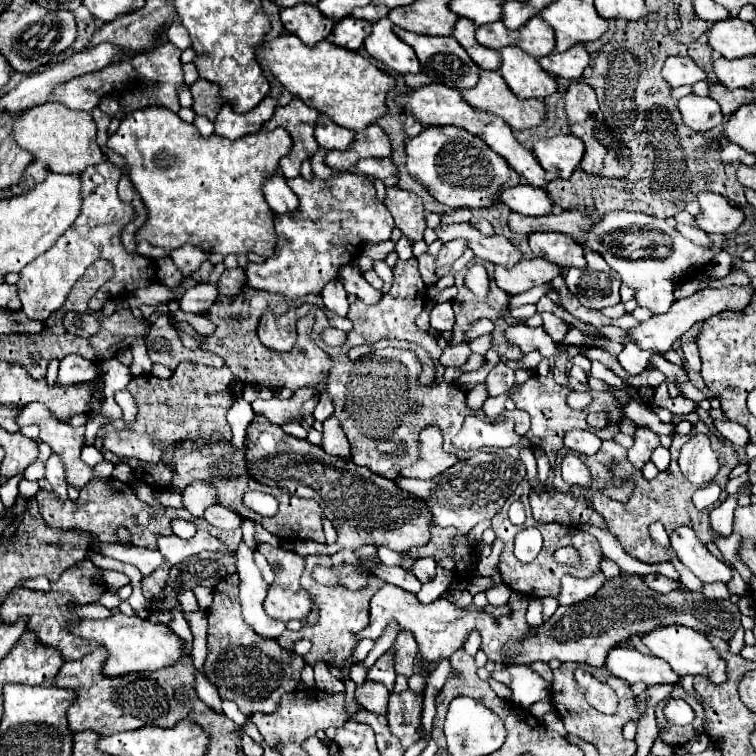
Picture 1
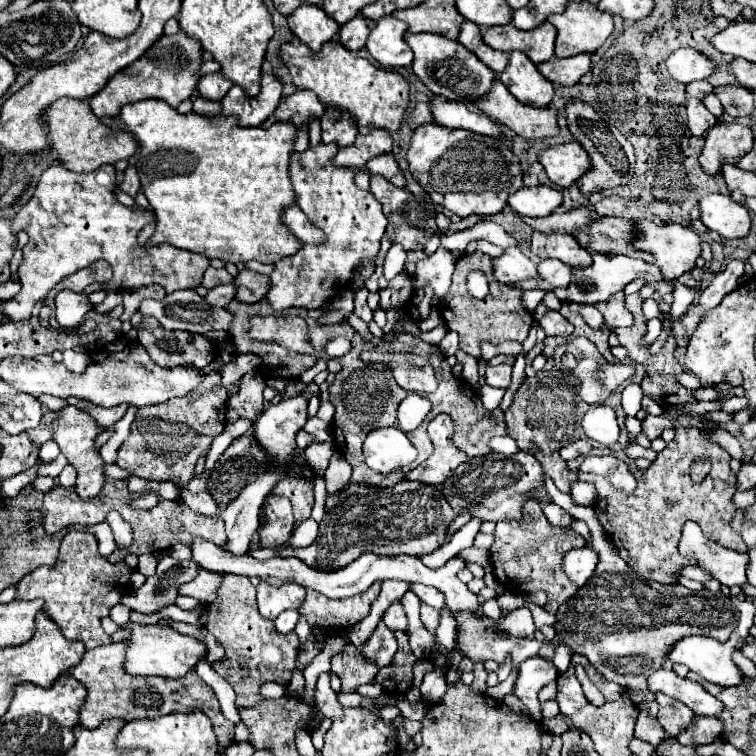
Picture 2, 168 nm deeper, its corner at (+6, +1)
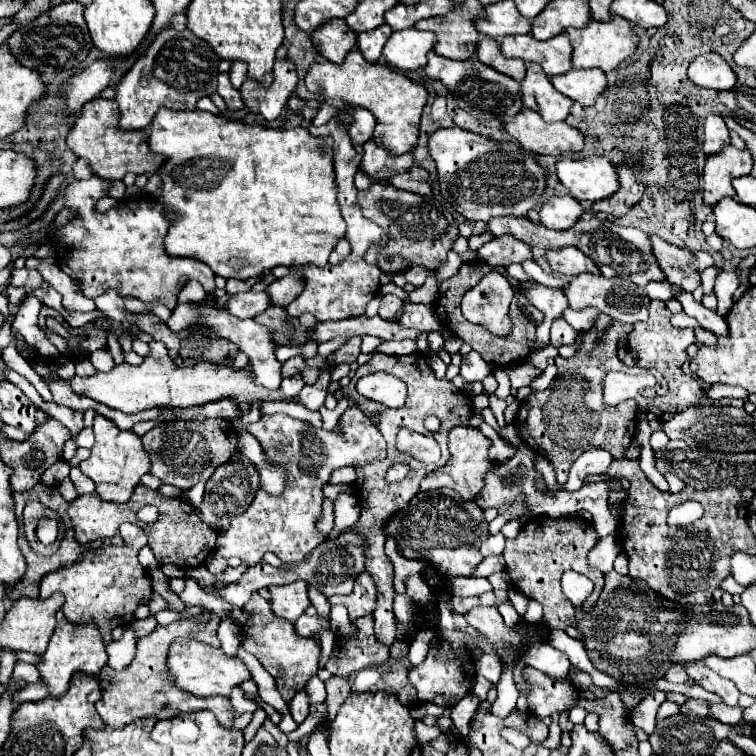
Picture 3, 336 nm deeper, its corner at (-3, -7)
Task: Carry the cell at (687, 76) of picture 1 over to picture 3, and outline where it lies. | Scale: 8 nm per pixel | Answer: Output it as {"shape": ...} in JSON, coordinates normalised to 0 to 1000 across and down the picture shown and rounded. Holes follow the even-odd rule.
{"shape":[[[933,70],[911,86],[911,104],[927,115],[938,115],[946,120],[964,120],[972,115],[975,99],[954,73]]]}

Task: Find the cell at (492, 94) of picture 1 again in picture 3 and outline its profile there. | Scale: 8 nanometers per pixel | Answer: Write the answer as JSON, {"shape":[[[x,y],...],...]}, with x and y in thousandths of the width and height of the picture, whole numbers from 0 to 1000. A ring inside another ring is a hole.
{"shape":[[[692,144],[679,160],[668,163],[668,173],[687,187],[692,200],[708,205],[747,205],[766,202],[771,197],[771,176],[755,165],[745,163],[724,163],[713,149],[702,144]]]}

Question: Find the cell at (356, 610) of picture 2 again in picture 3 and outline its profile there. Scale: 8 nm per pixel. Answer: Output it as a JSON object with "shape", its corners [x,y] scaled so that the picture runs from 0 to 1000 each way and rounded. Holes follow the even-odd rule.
{"shape":[[[483,755],[475,758],[470,763],[470,782],[464,787],[443,787],[435,792],[435,798],[454,798],[462,808],[464,819],[475,819],[485,811],[493,811],[496,806],[496,792],[499,792],[499,779],[496,771],[491,766],[491,761],[485,761]]]}

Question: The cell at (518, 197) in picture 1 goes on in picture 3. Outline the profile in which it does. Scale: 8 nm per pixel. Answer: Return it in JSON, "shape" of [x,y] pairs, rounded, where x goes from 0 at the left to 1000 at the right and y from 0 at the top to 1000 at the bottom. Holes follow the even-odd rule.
{"shape":[[[755,258],[731,261],[713,274],[716,295],[734,306],[755,303],[769,290],[771,282],[774,282],[771,271],[763,263],[758,263]]]}

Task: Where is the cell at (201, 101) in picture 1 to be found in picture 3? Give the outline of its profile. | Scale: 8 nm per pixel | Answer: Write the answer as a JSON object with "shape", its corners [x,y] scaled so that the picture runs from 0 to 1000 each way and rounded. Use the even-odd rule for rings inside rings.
{"shape":[[[292,97],[292,99],[290,99],[290,115],[287,115],[287,123],[298,131],[303,147],[319,147],[319,144],[324,142],[316,118],[311,118],[311,115],[306,112],[306,107],[303,107],[303,97]]]}

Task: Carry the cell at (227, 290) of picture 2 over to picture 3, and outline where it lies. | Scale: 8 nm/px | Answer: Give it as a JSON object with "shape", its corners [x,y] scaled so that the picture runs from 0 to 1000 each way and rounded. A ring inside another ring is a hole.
{"shape":[[[337,385],[316,388],[316,390],[308,390],[306,398],[300,401],[303,414],[308,414],[316,422],[335,422],[356,406],[358,406],[358,393],[351,385],[348,388],[337,388]]]}

